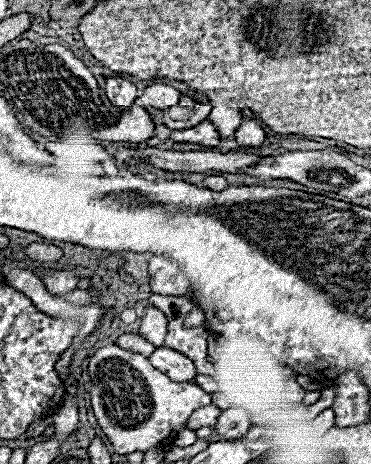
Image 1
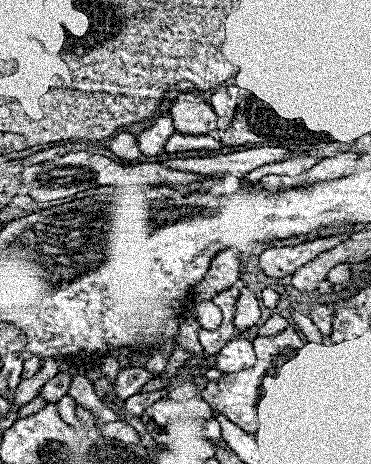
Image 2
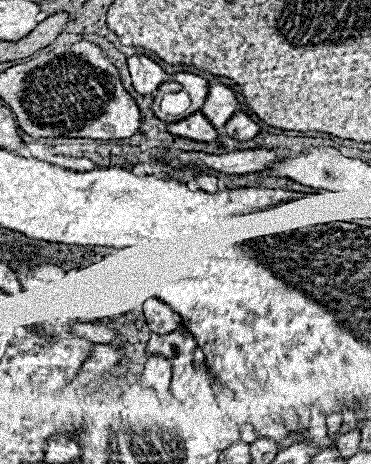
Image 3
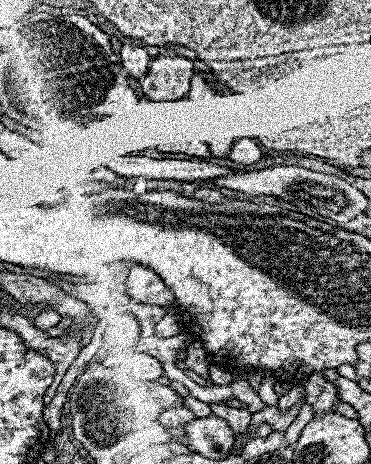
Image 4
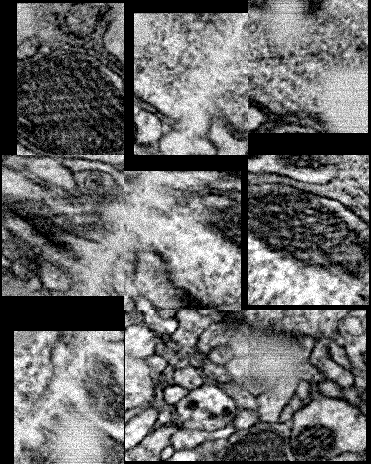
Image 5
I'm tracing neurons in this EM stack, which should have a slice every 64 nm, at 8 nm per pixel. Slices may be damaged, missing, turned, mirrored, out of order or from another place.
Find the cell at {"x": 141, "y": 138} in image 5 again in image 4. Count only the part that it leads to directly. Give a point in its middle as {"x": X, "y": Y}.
{"x": 137, "y": 62}

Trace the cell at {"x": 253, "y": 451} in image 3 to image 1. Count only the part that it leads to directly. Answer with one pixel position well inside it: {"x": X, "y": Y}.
{"x": 234, "y": 422}

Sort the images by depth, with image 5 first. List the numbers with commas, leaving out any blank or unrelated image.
5, 2, 4, 1, 3

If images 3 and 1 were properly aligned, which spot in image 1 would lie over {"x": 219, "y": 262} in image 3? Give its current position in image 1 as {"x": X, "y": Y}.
{"x": 212, "y": 235}

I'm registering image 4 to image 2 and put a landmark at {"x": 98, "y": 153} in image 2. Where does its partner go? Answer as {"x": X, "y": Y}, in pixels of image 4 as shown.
{"x": 277, "y": 165}

